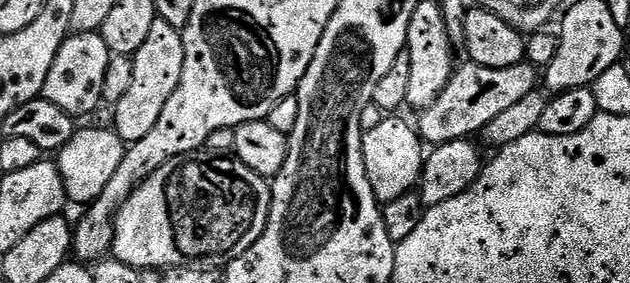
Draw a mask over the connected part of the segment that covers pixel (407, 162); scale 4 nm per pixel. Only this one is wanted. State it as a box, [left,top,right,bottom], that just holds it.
[362,115,426,203]

